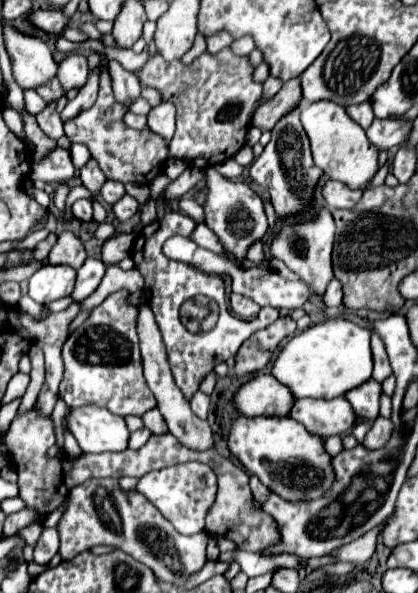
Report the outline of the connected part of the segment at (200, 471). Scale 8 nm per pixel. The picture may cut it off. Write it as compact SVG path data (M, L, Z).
M180 464L172 468L162 468L142 476L134 488L140 492L158 512L180 532L198 534L204 530L204 518L216 498L216 476L206 464Z

